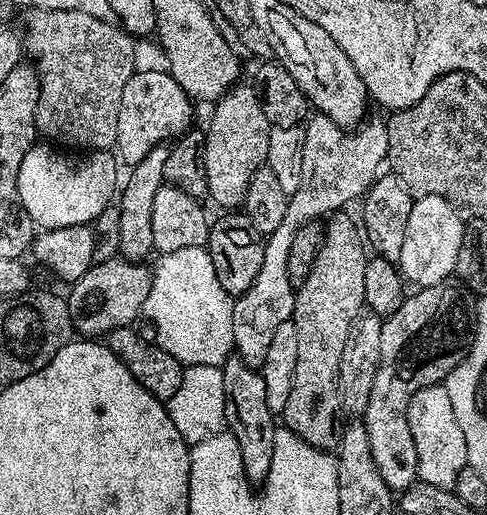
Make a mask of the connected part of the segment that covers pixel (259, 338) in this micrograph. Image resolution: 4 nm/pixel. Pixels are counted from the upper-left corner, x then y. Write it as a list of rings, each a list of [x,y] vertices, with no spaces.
[[[314,114],[305,121],[304,127],[304,174],[300,178],[300,190],[290,197],[284,222],[276,226],[271,236],[265,237],[264,266],[260,266],[260,274],[256,274],[256,282],[252,282],[250,289],[234,300],[232,310],[234,352],[245,364],[257,369],[261,369],[264,358],[268,358],[268,346],[272,346],[276,329],[294,315],[296,289],[288,278],[288,249],[296,230],[345,209],[349,200],[357,201],[365,196],[380,175],[378,167],[385,165],[390,155],[386,120],[382,118],[367,119],[353,130],[347,130],[332,122],[332,118]]]

